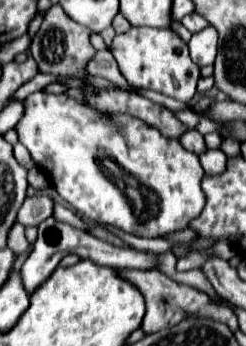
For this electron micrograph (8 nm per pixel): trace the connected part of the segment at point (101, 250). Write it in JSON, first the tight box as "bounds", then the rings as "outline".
{"bounds":[22,218,154,292],"outline":[[[46,218],[44,222],[38,224],[38,240],[36,240],[34,250],[30,252],[28,260],[22,266],[22,278],[24,278],[26,290],[34,292],[38,288],[38,284],[42,284],[54,272],[58,262],[68,254],[78,254],[80,258],[90,258],[92,262],[96,262],[100,266],[110,266],[110,268],[154,268],[154,254],[146,254],[146,252],[132,250],[132,248],[116,248],[108,242],[94,238],[88,232],[72,228],[70,224],[58,222],[54,218]]]}

